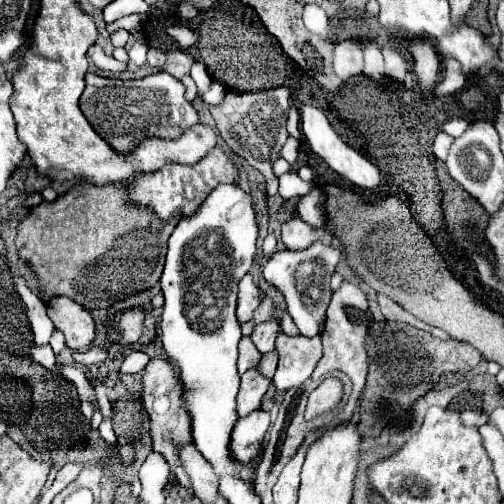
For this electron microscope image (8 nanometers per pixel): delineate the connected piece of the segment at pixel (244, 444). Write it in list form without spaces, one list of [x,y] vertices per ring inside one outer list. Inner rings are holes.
[[[257,409],[247,417],[241,417],[237,427],[233,429],[233,453],[241,461],[253,459],[265,441],[265,433],[269,429],[269,413]]]

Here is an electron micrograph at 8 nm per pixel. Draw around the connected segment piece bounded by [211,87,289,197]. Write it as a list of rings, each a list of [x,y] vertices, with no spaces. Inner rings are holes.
[[[277,87],[277,89],[269,89],[269,91],[257,91],[257,93],[237,93],[233,95],[233,91],[225,97],[225,101],[221,105],[211,107],[211,113],[215,117],[217,123],[217,131],[223,137],[223,141],[227,143],[227,147],[237,153],[241,159],[245,159],[253,169],[257,169],[265,181],[267,181],[267,195],[277,195],[277,187],[279,187],[279,179],[273,173],[273,163],[281,157],[281,147],[287,141],[287,111],[289,111],[289,89],[287,87]]]

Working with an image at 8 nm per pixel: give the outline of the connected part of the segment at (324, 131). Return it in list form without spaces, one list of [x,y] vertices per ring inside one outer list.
[[[303,105],[299,109],[301,113],[301,133],[305,135],[305,139],[309,141],[311,149],[333,169],[337,171],[343,179],[351,181],[353,185],[357,187],[363,187],[363,189],[375,189],[379,183],[381,183],[381,173],[377,169],[377,165],[373,165],[367,157],[363,157],[361,153],[357,153],[351,145],[347,145],[341,135],[333,129],[333,125],[327,121],[325,113],[321,109],[315,109],[311,105]]]

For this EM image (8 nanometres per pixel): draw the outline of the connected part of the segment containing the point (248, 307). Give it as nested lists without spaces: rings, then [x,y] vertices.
[[[245,275],[239,281],[239,295],[237,295],[237,319],[239,323],[247,323],[253,317],[253,311],[261,303],[259,287],[253,283],[251,275]]]

